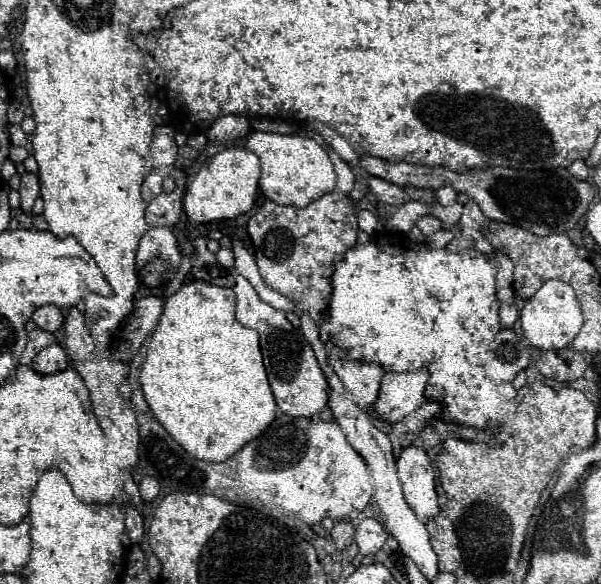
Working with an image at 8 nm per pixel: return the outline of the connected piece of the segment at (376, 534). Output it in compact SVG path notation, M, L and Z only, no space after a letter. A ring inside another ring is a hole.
M366 518L356 528L356 542L360 548L360 554L374 554L378 552L388 538L388 532L384 530L382 522L376 518Z

